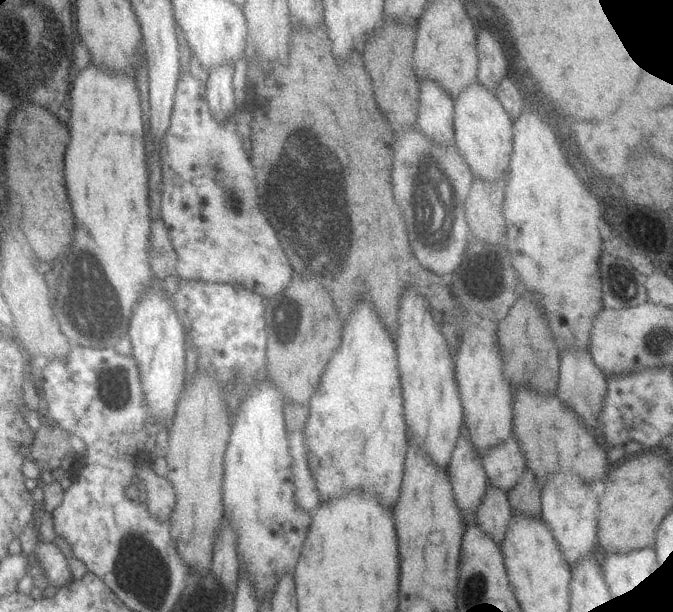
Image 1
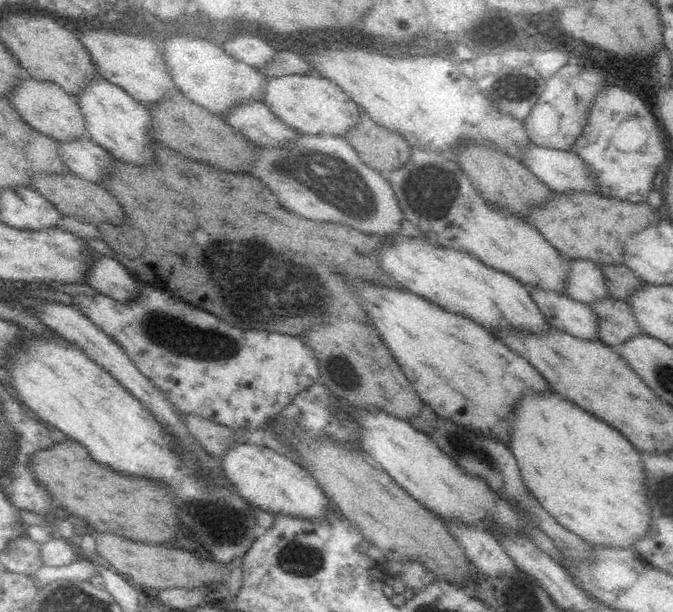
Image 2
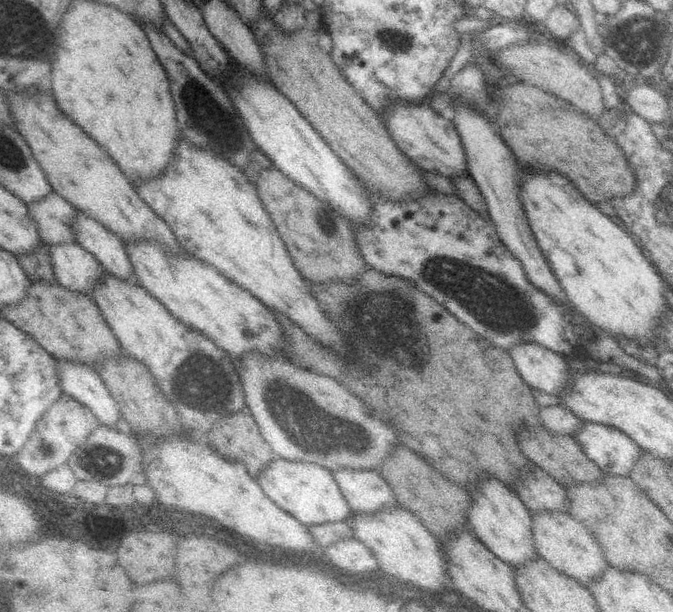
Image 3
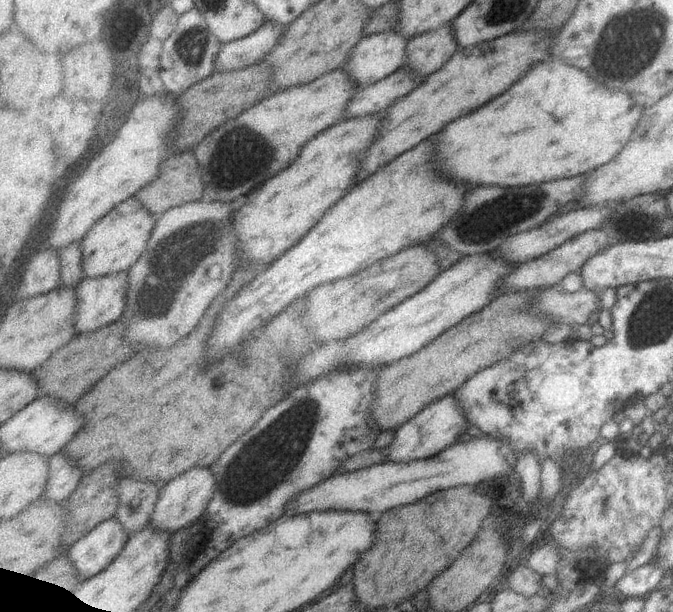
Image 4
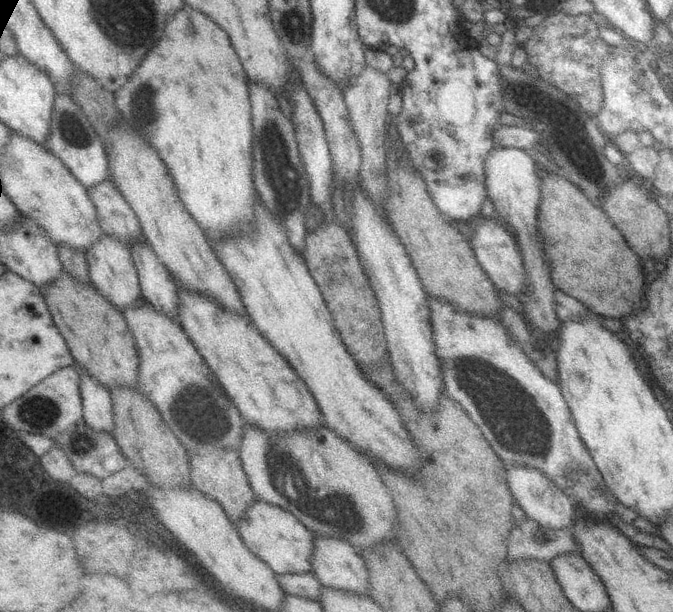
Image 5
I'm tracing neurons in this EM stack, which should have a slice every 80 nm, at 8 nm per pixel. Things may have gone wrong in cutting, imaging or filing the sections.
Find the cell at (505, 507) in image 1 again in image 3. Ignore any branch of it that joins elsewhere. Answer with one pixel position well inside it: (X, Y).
(54, 216)

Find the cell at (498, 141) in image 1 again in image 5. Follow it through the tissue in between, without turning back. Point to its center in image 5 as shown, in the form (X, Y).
(276, 534)

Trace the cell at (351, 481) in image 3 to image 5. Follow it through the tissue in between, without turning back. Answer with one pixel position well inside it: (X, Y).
(337, 563)

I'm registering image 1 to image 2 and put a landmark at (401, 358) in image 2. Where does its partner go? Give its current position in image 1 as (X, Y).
(332, 349)

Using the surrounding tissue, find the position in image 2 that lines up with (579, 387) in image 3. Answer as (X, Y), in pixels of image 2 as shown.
(56, 258)

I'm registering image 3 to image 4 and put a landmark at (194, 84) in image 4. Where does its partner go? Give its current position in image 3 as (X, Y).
(145, 450)

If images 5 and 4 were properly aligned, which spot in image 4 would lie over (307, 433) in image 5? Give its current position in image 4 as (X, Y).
(217, 270)

